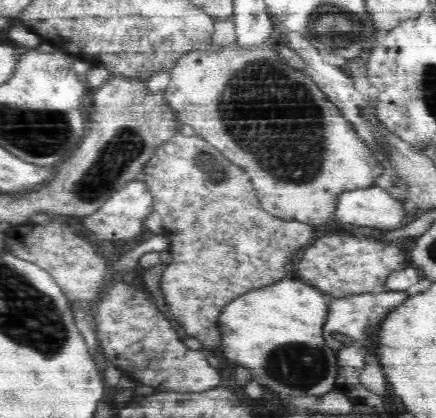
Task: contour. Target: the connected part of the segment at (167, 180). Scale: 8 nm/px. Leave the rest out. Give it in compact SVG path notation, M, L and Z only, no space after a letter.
M180 127L170 140L158 145L140 176L152 193L154 210L161 216L163 235L172 254L159 281L166 306L188 336L198 338L207 351L215 353L220 344L216 319L223 306L246 288L280 280L287 272L284 268L287 260L294 260L295 250L299 247L302 250L312 240L314 224L273 216L258 202L246 168L232 164L203 136L185 136Z

